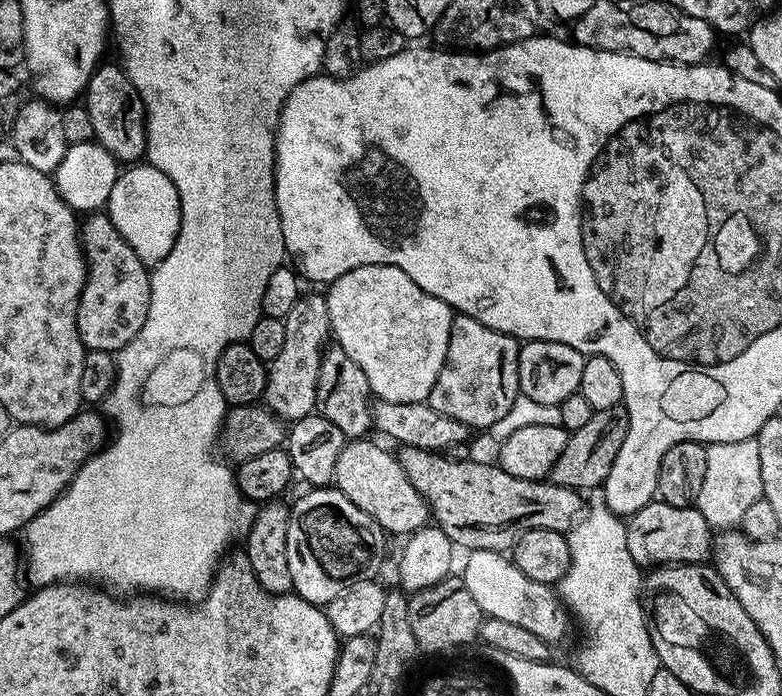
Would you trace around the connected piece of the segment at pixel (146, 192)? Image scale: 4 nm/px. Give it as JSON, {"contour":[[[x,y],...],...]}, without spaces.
{"contour":[[[138,162],[125,168],[128,169],[117,175],[110,190],[110,198],[105,204],[106,214],[139,260],[153,268],[170,254],[177,241],[181,228],[181,200],[170,178],[152,164]]]}

